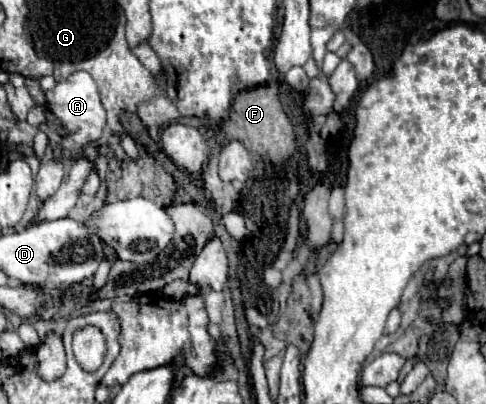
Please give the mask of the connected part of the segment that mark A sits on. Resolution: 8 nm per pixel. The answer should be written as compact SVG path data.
M74 71L64 81L56 83L54 89L46 93L46 101L50 111L58 117L62 127L66 129L66 135L60 141L60 149L68 149L74 159L84 157L84 149L92 143L96 143L104 131L106 125L106 111L100 103L98 93L94 93L94 81L88 77L86 71Z

